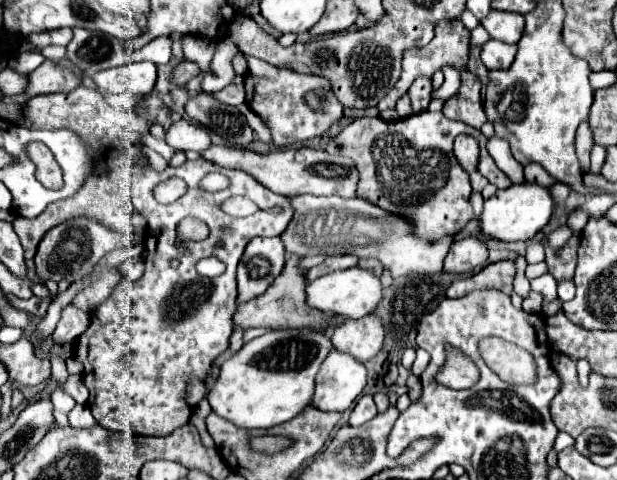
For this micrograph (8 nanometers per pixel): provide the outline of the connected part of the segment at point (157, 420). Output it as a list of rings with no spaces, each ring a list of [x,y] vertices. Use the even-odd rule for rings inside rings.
[[[198,158],[194,162],[186,160],[178,168],[168,166],[162,174],[158,174],[152,166],[136,164],[132,168],[132,202],[134,202],[136,210],[140,210],[148,218],[148,234],[150,236],[148,236],[146,272],[136,282],[122,278],[116,284],[116,288],[112,290],[112,294],[92,310],[88,330],[74,342],[74,356],[84,366],[82,380],[84,380],[86,388],[90,390],[88,408],[92,410],[92,416],[96,418],[96,422],[100,426],[104,426],[108,430],[122,430],[122,432],[128,430],[128,432],[142,434],[142,436],[168,436],[176,428],[190,422],[192,410],[196,408],[196,404],[202,398],[206,398],[204,382],[210,374],[212,364],[216,362],[216,358],[220,354],[224,354],[228,350],[228,338],[234,330],[232,316],[236,312],[236,266],[242,258],[246,244],[258,234],[280,236],[284,232],[284,228],[288,226],[288,222],[292,220],[294,210],[292,210],[288,198],[278,196],[278,194],[270,192],[268,188],[260,186],[260,182],[256,182],[252,176],[244,174],[242,170],[220,168],[204,158]],[[208,172],[222,172],[224,176],[228,176],[230,188],[226,188],[224,192],[216,192],[216,194],[208,194],[208,192],[200,190],[198,182]],[[174,176],[182,178],[188,184],[188,192],[172,204],[158,204],[154,198],[156,184],[160,184],[168,178],[174,178]],[[224,196],[246,196],[258,206],[258,212],[248,218],[232,218],[220,210]],[[272,206],[280,206],[282,212],[274,214]],[[184,216],[202,218],[210,226],[210,236],[202,242],[178,240],[176,226]],[[174,244],[182,244],[186,248],[186,252],[180,254],[178,246],[174,246]],[[212,254],[218,256],[226,264],[226,272],[218,278],[204,280],[196,272],[196,262],[200,258],[212,256]],[[172,258],[180,260],[178,268],[170,266]]]

